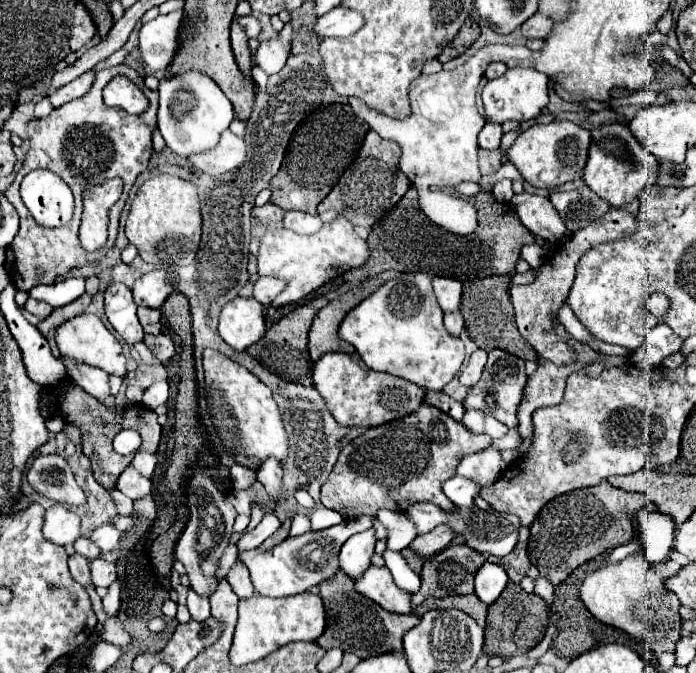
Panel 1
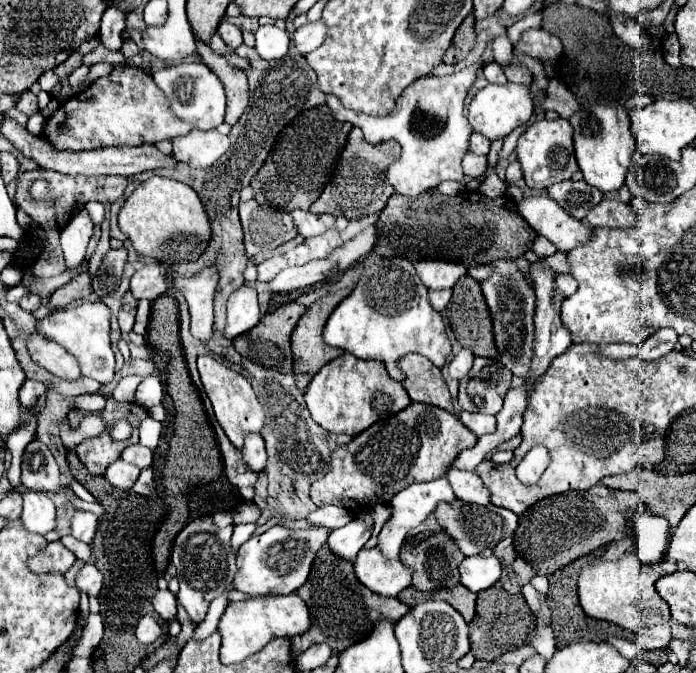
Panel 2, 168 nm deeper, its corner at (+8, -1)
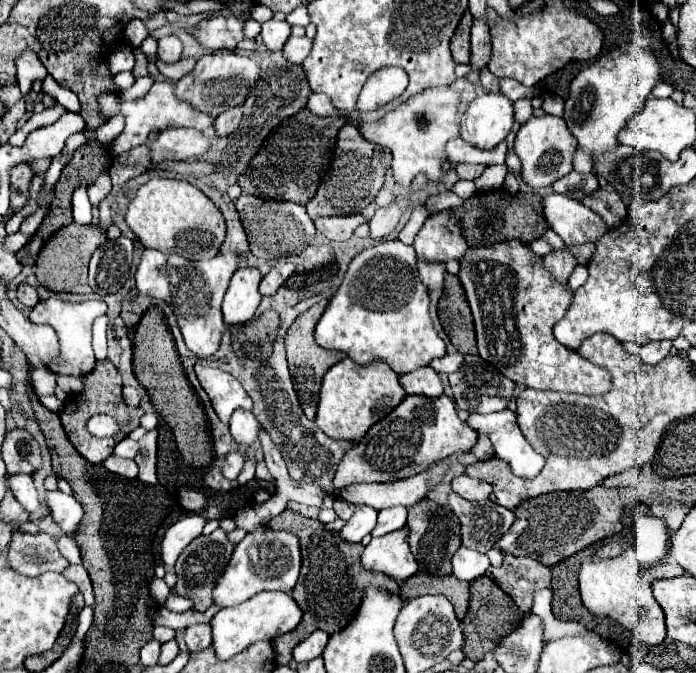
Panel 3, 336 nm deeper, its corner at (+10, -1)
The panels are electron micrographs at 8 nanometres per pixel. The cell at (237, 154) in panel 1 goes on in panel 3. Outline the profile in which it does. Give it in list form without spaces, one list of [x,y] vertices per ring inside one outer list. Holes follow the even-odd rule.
[[[166,129],[150,145],[152,163],[162,159],[190,161],[210,151],[210,139],[198,129]]]

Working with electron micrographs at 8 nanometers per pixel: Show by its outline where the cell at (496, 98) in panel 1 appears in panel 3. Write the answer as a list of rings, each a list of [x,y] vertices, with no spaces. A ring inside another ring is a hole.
[[[480,93],[464,111],[462,139],[482,149],[492,149],[506,139],[514,125],[514,103],[502,93]]]

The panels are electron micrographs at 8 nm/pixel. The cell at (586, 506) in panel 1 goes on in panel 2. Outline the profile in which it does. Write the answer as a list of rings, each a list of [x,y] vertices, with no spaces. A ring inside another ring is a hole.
[[[604,485],[546,497],[520,515],[518,529],[514,531],[514,549],[536,569],[538,575],[552,575],[574,559],[588,555],[610,541],[622,539],[626,535],[624,509],[630,509],[634,505],[632,501],[632,491],[616,491]]]

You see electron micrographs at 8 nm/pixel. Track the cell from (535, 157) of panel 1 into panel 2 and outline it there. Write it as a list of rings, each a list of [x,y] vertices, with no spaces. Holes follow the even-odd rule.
[[[542,119],[534,121],[518,139],[518,161],[524,171],[524,181],[532,189],[546,189],[554,183],[572,179],[572,175],[578,171],[578,163],[574,157],[574,147],[572,147],[572,127],[566,119]]]

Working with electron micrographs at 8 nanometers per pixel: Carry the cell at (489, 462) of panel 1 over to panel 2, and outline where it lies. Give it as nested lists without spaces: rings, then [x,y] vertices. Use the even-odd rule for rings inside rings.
[[[450,469],[448,471],[448,481],[454,489],[454,495],[466,503],[476,503],[476,505],[488,505],[490,503],[490,491],[484,487],[482,479],[474,471],[460,471],[460,469]]]

